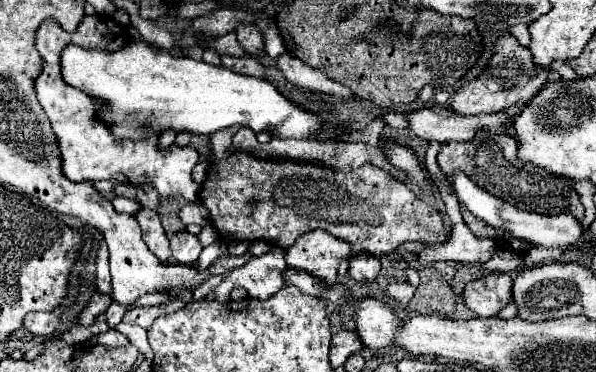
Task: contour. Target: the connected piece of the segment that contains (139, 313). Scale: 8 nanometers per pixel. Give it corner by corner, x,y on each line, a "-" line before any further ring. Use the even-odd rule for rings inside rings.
172,300
170,304
166,306
146,306
146,308
132,308
126,312
124,316
124,322
130,322
130,324
138,324
142,326
144,330
148,330
152,326
152,322
158,318
158,316
164,316
168,312
176,312
178,308
182,308
184,302
180,300

